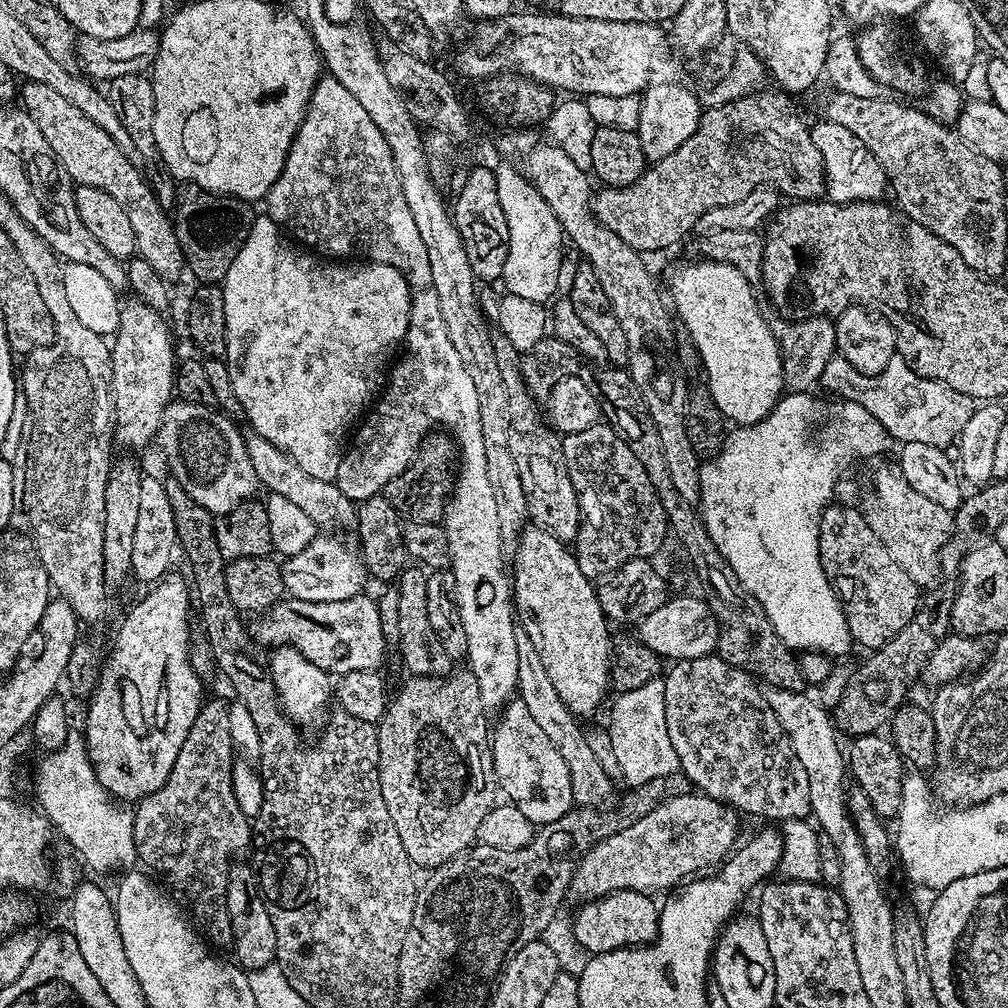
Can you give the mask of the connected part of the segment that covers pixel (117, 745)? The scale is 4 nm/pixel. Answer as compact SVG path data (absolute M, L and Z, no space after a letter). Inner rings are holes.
M169 574L149 588L152 589L129 610L128 617L116 632L112 653L106 656L96 690L87 701L88 717L82 727L98 782L121 802L138 802L144 796L154 794L154 790L170 778L174 758L178 758L178 750L182 750L182 742L186 742L186 734L190 734L190 726L194 726L194 718L200 713L205 699L201 673L194 667L188 648L188 611L194 608L189 581Z

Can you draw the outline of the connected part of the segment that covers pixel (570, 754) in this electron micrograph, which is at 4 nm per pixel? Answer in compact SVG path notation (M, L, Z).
M527 638L521 639L518 646L518 699L526 702L526 710L530 710L534 722L538 722L538 727L546 733L550 742L554 742L558 754L562 754L562 759L566 761L566 770L570 770L573 805L582 808L607 805L613 799L613 777L606 770L602 770L602 762L598 762L598 757L588 741L588 732L580 729L581 721L573 716L566 702L558 698L558 690L554 690L554 682L550 682L545 668L542 667L538 650L532 648L532 643Z

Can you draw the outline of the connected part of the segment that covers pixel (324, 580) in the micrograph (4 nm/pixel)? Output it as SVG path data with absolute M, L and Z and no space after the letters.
M318 534L306 550L287 557L280 573L285 593L293 600L302 602L342 602L351 596L359 596L365 591L366 569L357 549L352 548L336 534Z

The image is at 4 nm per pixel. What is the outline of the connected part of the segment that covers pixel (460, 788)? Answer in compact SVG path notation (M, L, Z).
M471 674L455 676L409 675L408 681L389 699L384 717L376 725L382 798L386 798L386 810L390 810L390 818L394 818L408 859L417 869L437 868L459 852L473 847L480 835L482 818L486 818L498 800L490 720L488 724L484 717L486 709L480 701L476 679Z

